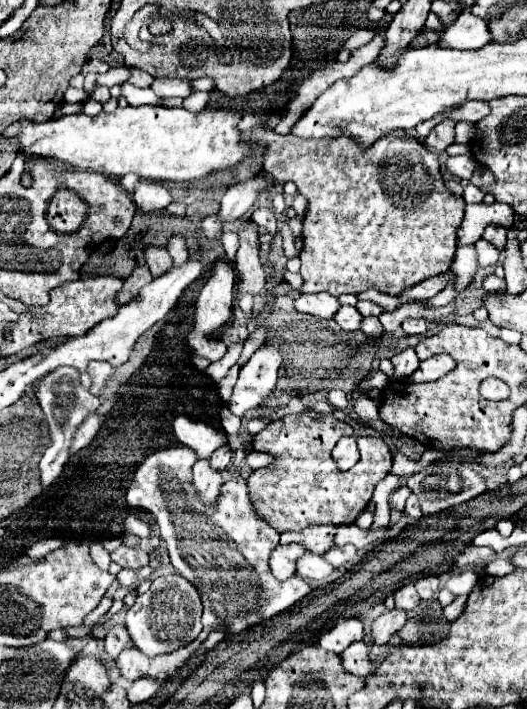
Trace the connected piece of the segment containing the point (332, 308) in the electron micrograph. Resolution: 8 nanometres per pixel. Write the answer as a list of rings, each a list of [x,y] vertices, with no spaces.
[[[301,293],[295,299],[295,309],[299,313],[309,313],[319,319],[331,319],[339,309],[339,301],[337,301],[337,297],[333,297],[329,293],[315,293],[315,295]]]

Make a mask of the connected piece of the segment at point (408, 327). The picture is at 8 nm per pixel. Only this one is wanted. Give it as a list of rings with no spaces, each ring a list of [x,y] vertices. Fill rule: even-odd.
[[[405,319],[405,323],[401,325],[403,327],[403,331],[407,333],[407,335],[425,335],[427,333],[427,323],[425,323],[425,319]]]

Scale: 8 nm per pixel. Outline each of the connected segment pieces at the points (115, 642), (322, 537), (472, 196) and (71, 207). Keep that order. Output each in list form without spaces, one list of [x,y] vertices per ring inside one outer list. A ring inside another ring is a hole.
[[[113,625],[103,641],[105,641],[105,651],[109,653],[111,659],[117,659],[119,651],[125,649],[127,645],[131,645],[131,639],[129,639],[125,625]]]
[[[311,525],[301,531],[281,533],[281,543],[301,543],[311,553],[321,555],[333,547],[333,535],[335,535],[333,525]]]
[[[469,183],[469,185],[465,187],[465,191],[463,191],[463,197],[465,197],[467,203],[481,203],[483,197],[485,197],[485,193],[483,193],[479,187],[475,187],[475,185]]]
[[[63,189],[55,193],[55,205],[49,205],[49,225],[57,233],[73,233],[81,227],[87,213],[87,205],[79,205],[75,199],[63,199]]]

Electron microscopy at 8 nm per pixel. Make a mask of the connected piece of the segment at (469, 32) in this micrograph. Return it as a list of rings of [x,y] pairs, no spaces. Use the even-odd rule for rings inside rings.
[[[469,9],[461,11],[457,21],[445,27],[437,45],[449,49],[479,49],[489,43],[489,29],[481,17],[475,17]]]

